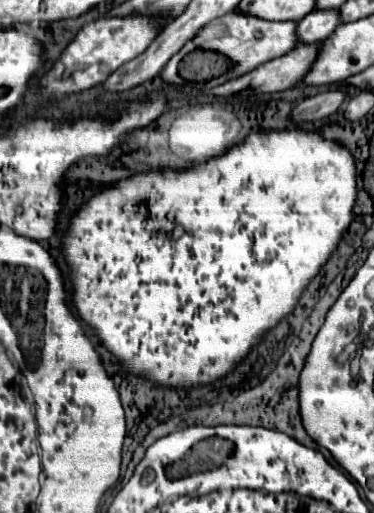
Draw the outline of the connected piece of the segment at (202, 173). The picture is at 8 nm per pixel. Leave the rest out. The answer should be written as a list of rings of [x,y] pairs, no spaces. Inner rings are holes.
[[[284,129],[272,133],[252,131],[242,145],[232,147],[222,157],[212,159],[202,167],[180,173],[164,171],[164,173],[146,173],[122,179],[112,187],[104,189],[102,193],[96,193],[88,203],[82,205],[80,211],[72,215],[72,223],[66,235],[66,261],[72,267],[74,305],[80,317],[98,331],[102,343],[108,347],[110,353],[118,357],[120,365],[128,373],[146,377],[158,385],[184,387],[184,389],[202,383],[212,383],[234,371],[238,361],[242,361],[250,353],[250,349],[260,343],[262,335],[294,309],[306,285],[312,281],[312,277],[316,277],[320,267],[328,261],[342,233],[348,229],[352,221],[354,201],[356,201],[356,167],[348,149],[334,141],[324,141],[322,135],[316,131],[306,133],[302,129]],[[172,213],[176,215],[196,213],[196,217],[172,217]]]

